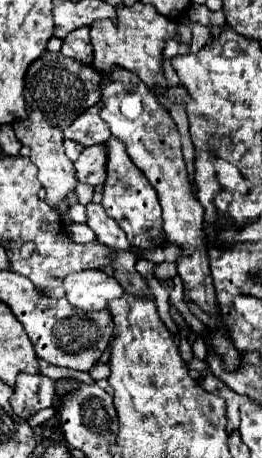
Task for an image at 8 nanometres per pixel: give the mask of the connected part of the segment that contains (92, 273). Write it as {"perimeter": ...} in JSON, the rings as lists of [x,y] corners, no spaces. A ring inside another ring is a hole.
{"perimeter":[[[85,270],[65,276],[65,298],[77,310],[105,310],[107,302],[119,298],[123,288],[113,276],[99,270]]]}

